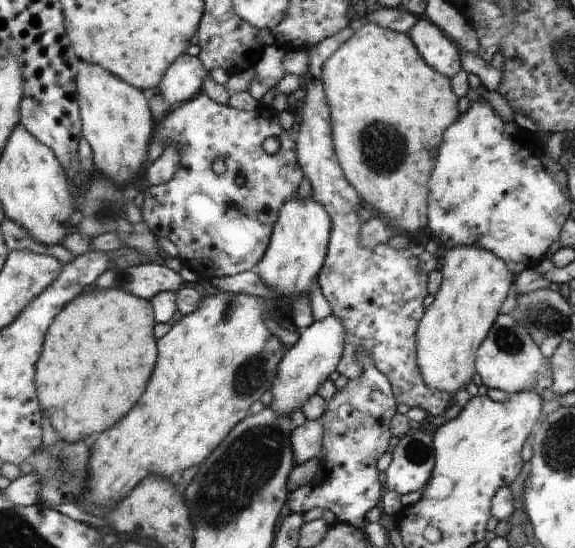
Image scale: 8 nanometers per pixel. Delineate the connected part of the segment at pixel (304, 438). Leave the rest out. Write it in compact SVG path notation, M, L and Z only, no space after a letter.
M306 420L302 426L294 426L291 435L291 448L294 451L295 465L315 459L322 450L323 425L321 420Z

